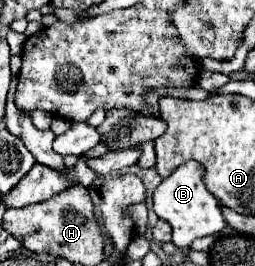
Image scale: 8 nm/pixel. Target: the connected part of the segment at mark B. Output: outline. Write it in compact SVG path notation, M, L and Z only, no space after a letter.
M195 161L183 163L167 179L161 181L153 193L153 209L157 217L169 221L173 227L173 243L177 247L189 247L193 239L219 233L225 227L221 205L215 195L207 191L207 185L203 183L203 167Z

